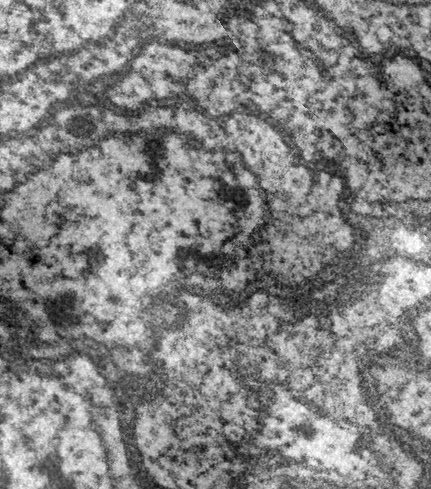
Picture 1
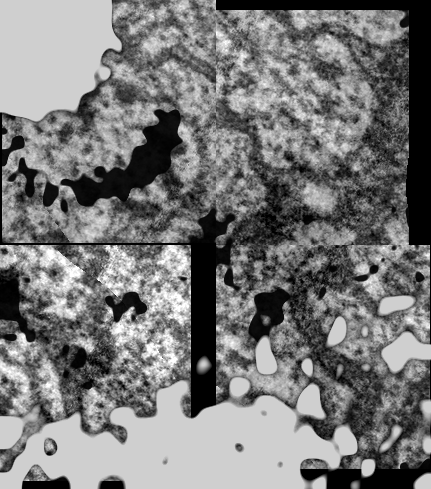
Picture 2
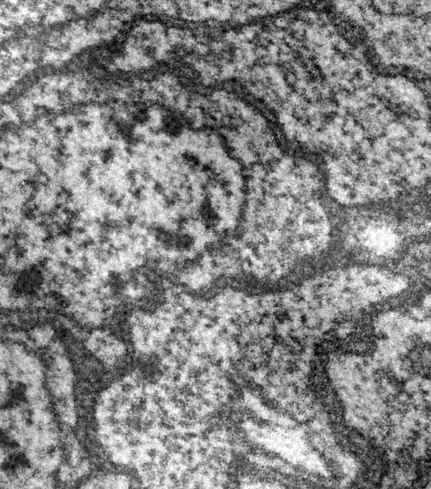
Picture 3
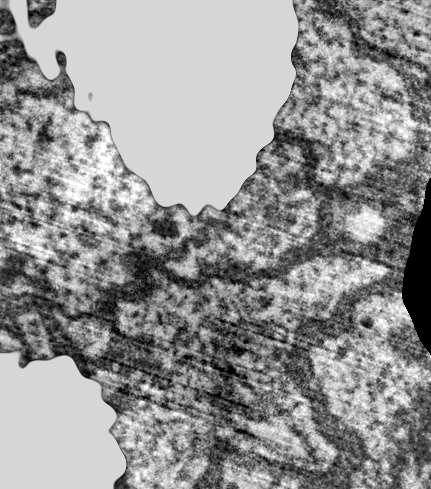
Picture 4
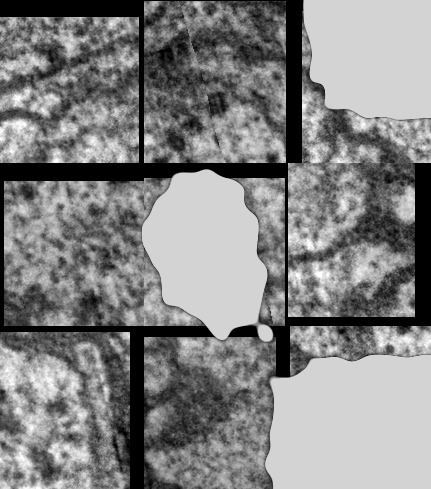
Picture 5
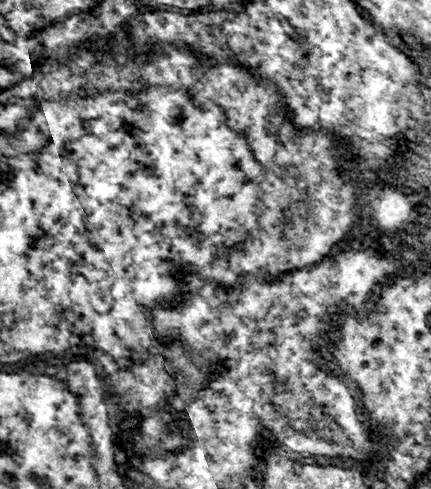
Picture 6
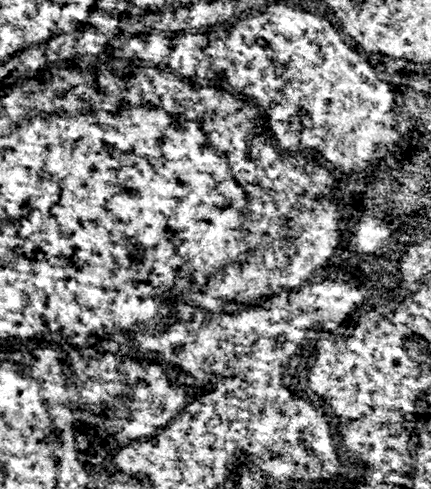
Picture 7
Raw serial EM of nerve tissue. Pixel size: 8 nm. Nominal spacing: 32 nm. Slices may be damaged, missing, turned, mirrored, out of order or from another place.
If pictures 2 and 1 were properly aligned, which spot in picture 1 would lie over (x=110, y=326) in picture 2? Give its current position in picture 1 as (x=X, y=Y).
(x=169, y=354)

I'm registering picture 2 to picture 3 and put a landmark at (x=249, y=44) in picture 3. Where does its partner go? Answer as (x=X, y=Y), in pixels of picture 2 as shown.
(x=192, y=7)

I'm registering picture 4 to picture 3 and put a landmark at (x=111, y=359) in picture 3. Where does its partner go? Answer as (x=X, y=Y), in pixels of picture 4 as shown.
(x=95, y=345)

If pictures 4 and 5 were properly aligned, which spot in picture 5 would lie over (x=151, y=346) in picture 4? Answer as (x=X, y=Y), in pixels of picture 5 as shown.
(x=209, y=380)

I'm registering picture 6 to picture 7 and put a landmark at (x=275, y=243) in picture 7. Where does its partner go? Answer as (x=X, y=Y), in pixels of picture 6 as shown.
(x=295, y=218)

